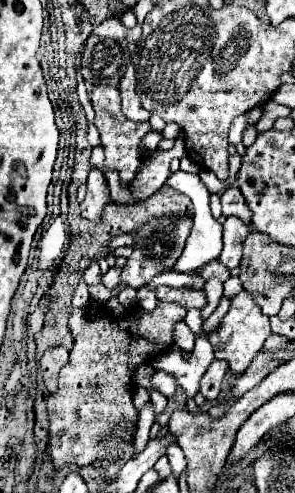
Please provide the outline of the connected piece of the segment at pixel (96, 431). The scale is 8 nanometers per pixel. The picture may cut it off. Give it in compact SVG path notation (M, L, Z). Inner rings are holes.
M159 302L155 310L147 312L139 306L127 308L123 316L115 316L105 308L99 308L95 314L89 314L89 308L75 308L69 318L69 328L75 336L75 346L71 350L71 360L59 372L57 392L47 398L49 412L49 456L55 470L77 464L79 468L89 464L113 464L121 460L125 444L131 440L137 428L139 410L133 406L135 386L131 382L135 368L145 360L165 352L173 344L173 326L183 320L187 310L181 304Z

